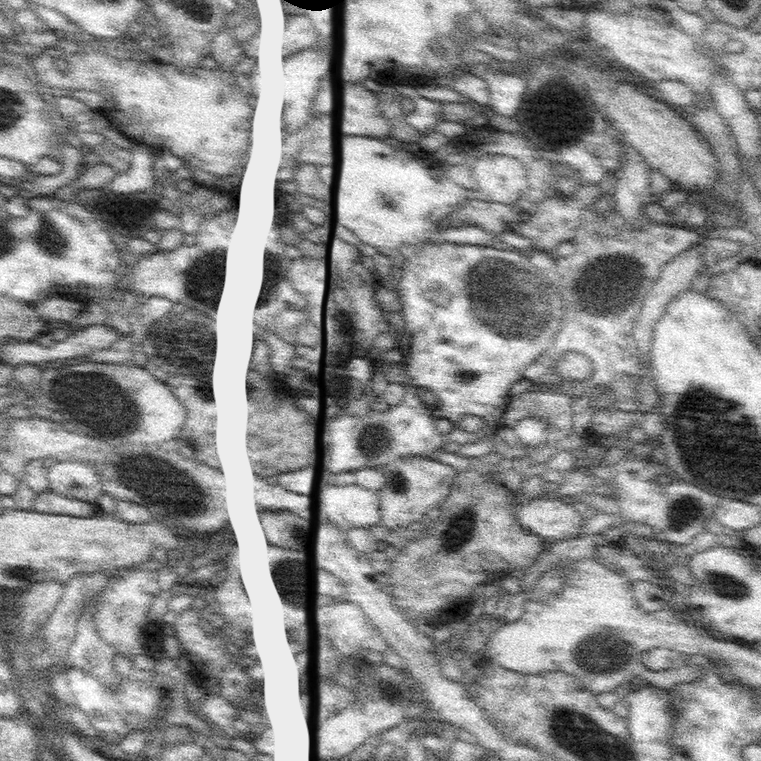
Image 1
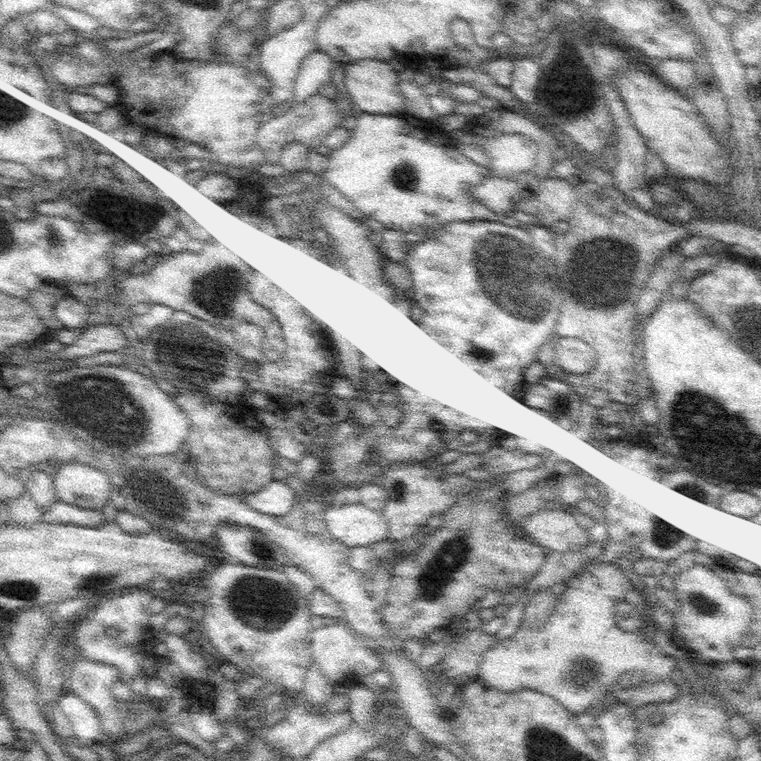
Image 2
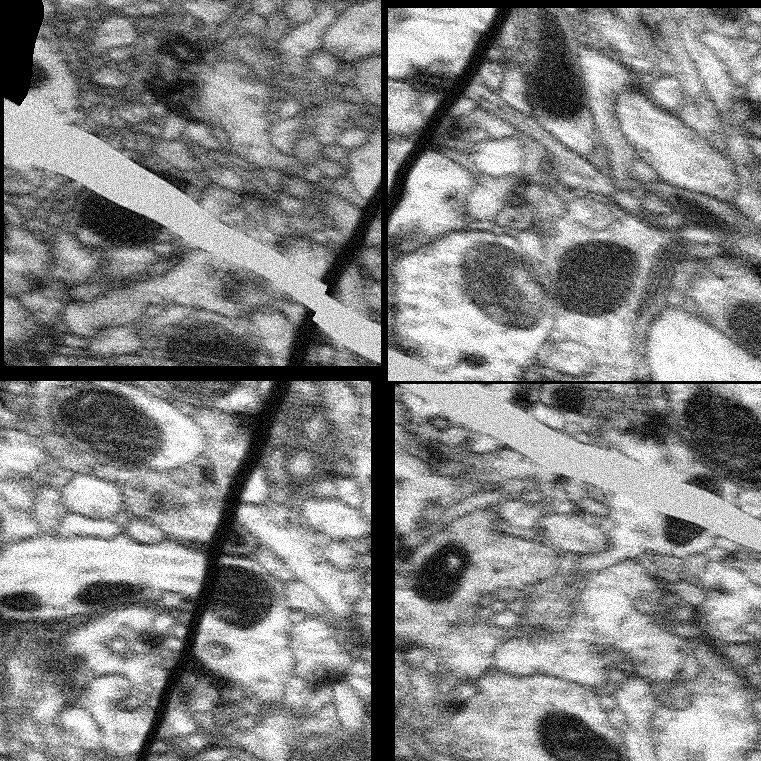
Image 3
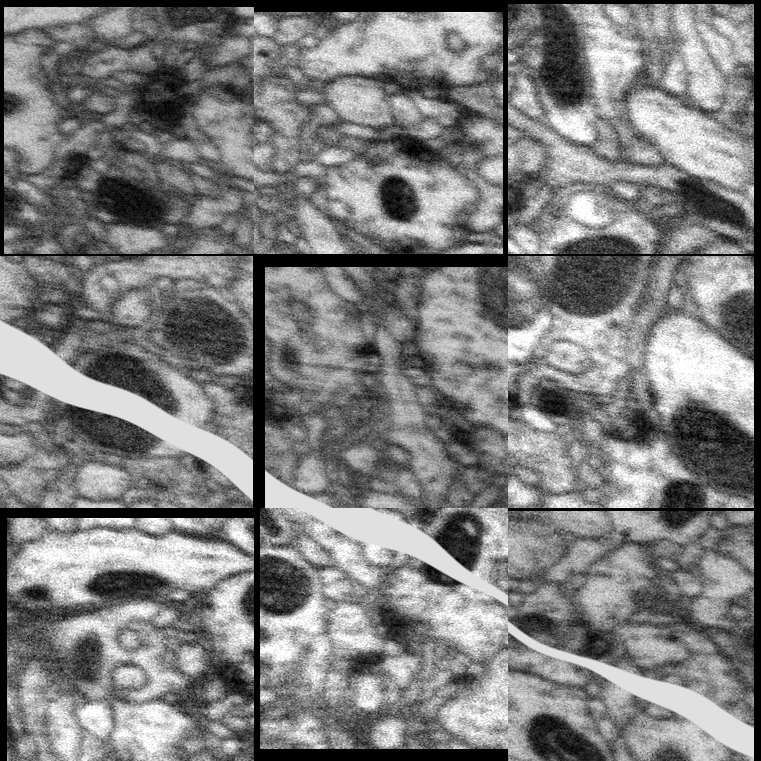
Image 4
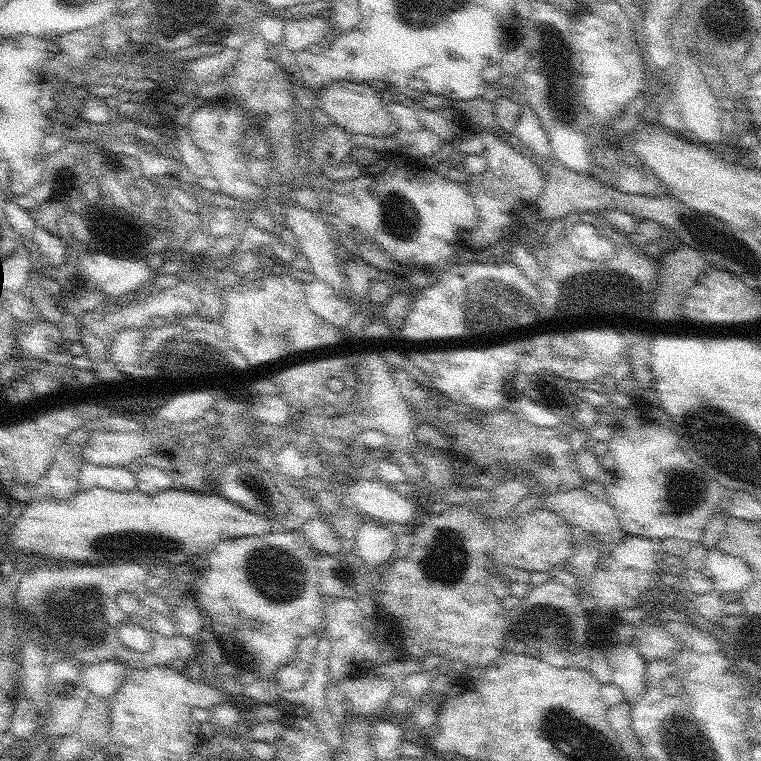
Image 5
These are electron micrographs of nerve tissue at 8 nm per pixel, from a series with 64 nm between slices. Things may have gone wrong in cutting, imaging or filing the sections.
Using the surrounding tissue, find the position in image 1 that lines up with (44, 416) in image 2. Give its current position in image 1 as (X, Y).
(42, 413)

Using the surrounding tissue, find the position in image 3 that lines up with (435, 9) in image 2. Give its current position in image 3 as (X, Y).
(458, 27)

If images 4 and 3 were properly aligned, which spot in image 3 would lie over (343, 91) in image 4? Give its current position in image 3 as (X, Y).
(367, 70)

